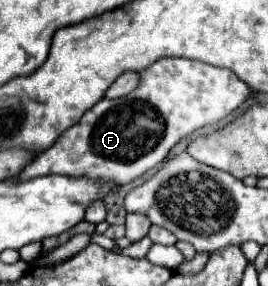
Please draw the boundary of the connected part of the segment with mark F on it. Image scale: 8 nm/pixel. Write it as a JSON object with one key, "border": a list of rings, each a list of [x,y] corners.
{"border":[[[164,57],[144,69],[136,91],[122,99],[100,101],[60,139],[40,153],[16,177],[32,179],[40,175],[88,175],[102,181],[130,183],[148,169],[160,165],[170,149],[184,137],[192,135],[204,125],[212,125],[236,111],[252,93],[252,89],[238,79],[230,69],[212,67],[202,61]]]}

